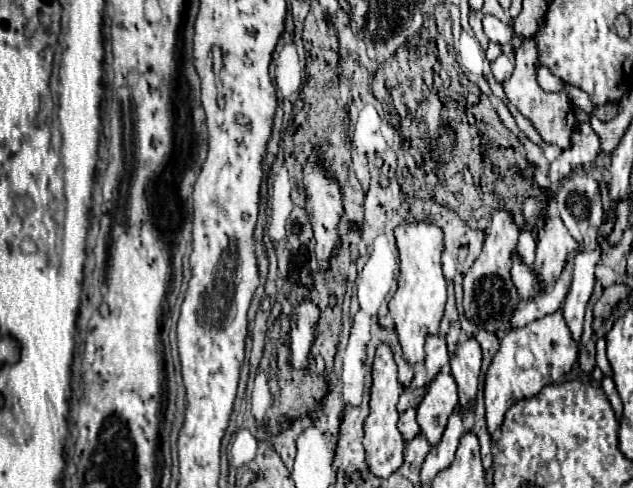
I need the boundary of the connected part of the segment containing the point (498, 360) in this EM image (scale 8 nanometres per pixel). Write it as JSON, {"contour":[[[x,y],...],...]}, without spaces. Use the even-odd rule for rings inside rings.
{"contour":[[[557,310],[541,320],[533,320],[523,328],[507,330],[501,338],[501,348],[495,354],[495,360],[491,362],[491,368],[485,376],[485,408],[487,408],[487,428],[489,432],[495,432],[503,424],[503,416],[507,408],[515,400],[533,398],[537,396],[545,386],[559,382],[567,372],[571,372],[575,360],[577,360],[577,344],[571,340],[571,332],[567,332],[567,324],[563,324],[563,312]],[[517,348],[529,348],[535,356],[535,364],[525,370],[515,364],[515,352]]]}

